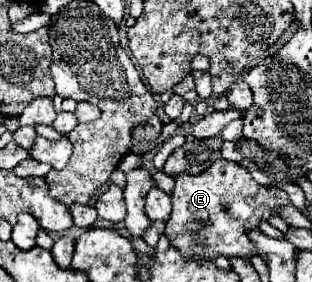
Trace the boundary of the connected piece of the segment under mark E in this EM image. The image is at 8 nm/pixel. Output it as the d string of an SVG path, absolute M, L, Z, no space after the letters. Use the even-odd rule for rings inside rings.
M223 158L203 174L177 174L173 180L173 212L165 224L165 236L169 244L181 252L181 256L197 262L211 262L217 256L249 262L253 256L261 256L247 232L259 228L259 224L269 216L281 216L281 210L289 204L285 190L257 184L247 168Z

